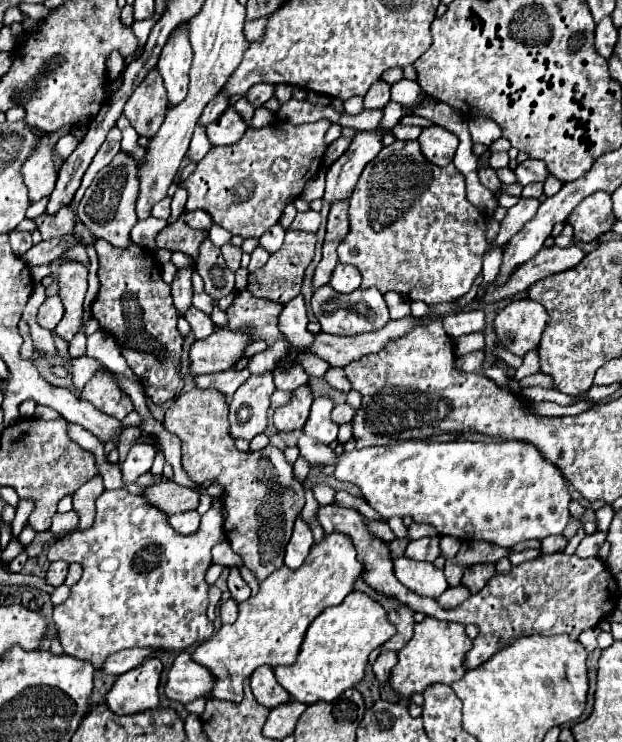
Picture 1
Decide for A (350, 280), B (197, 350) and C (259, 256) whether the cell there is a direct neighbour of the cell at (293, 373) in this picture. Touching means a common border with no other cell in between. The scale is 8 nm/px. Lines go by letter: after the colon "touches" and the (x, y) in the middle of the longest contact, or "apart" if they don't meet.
A: apart
B: apart
C: apart

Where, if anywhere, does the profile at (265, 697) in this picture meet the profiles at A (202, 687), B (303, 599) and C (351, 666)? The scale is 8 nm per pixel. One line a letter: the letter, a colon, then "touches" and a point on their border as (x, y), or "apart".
A: apart
B: touches (259, 666)
C: touches (281, 685)

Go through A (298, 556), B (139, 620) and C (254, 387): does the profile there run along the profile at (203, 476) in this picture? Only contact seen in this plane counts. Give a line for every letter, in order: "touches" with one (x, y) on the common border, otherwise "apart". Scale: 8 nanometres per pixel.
A: touches (288, 541)
B: touches (223, 526)
C: touches (228, 421)

